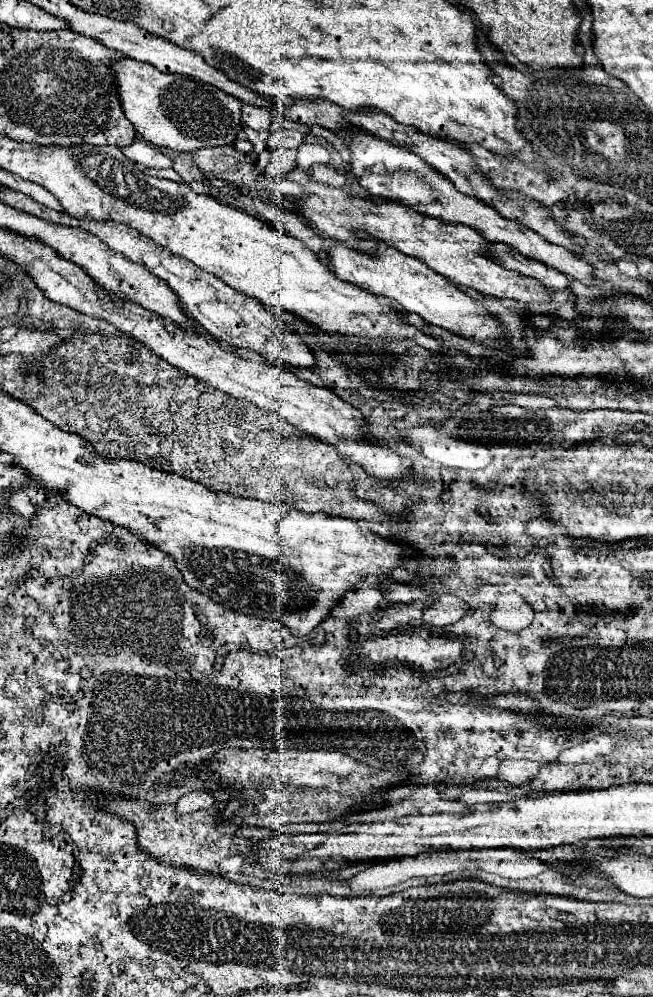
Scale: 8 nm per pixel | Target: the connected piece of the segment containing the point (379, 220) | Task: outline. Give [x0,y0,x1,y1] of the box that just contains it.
[193,143,551,305]

